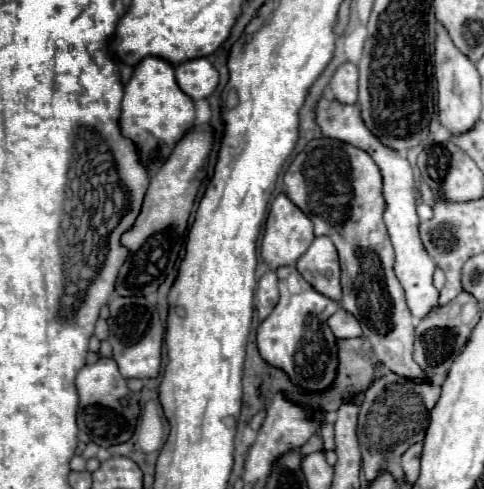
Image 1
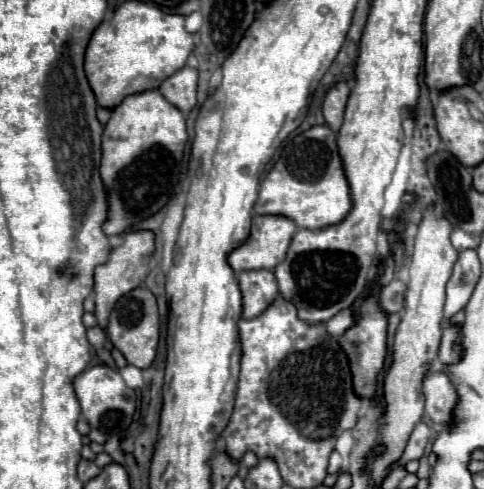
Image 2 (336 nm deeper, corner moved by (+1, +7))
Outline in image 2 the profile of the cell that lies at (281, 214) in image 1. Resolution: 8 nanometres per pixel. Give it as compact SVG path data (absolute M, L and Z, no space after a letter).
M256 215L248 239L228 253L226 261L234 271L274 269L284 261L296 225L278 215Z

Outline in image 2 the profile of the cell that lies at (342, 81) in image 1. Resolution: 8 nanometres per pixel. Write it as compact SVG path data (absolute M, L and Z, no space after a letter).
M342 81L342 83L336 83L324 97L324 105L322 105L322 111L324 111L324 119L326 119L326 125L338 133L340 125L342 125L342 117L344 117L344 107L346 107L346 101L348 101L348 95L350 95L350 89L348 85Z

